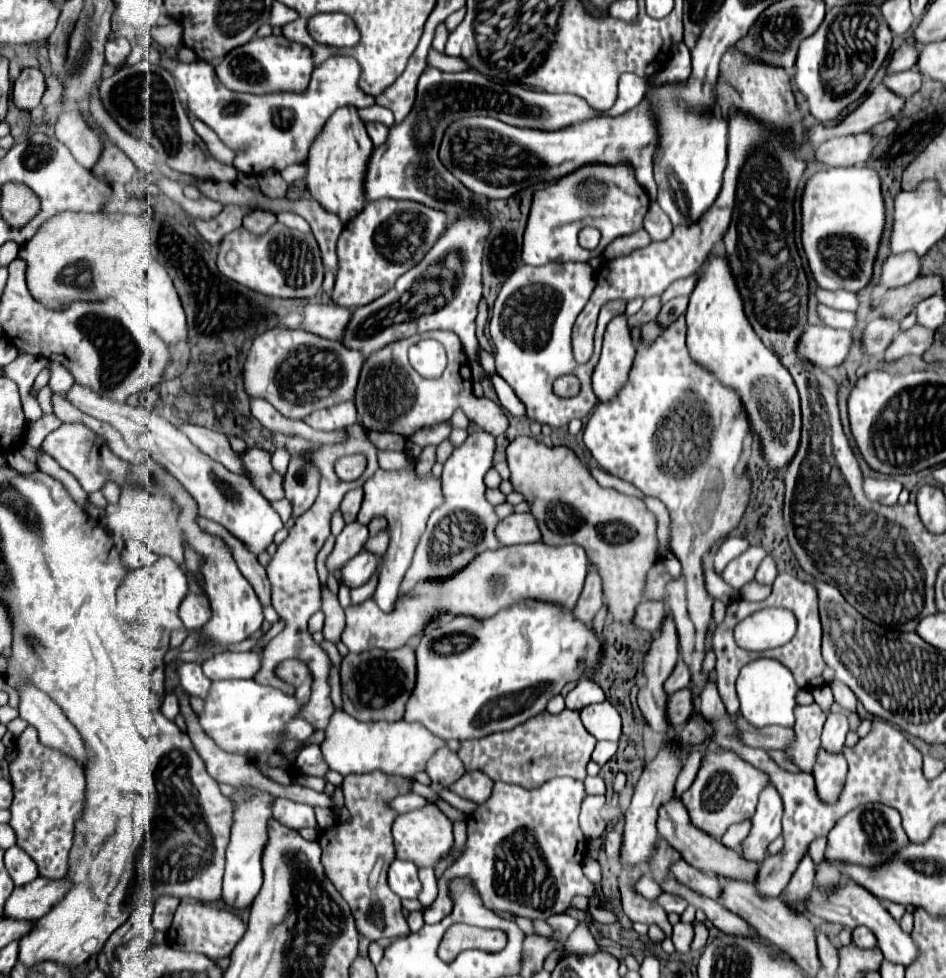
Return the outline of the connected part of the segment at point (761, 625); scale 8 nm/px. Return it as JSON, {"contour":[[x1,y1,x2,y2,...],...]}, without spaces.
{"contour":[[765,608,735,626,735,642,745,650,771,650,795,636,797,618,785,608]]}

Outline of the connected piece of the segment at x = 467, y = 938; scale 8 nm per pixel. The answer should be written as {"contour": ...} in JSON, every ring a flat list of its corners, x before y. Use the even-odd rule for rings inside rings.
{"contour":[[459,924,455,930,445,932,438,948,438,956,443,962,451,962,463,950,499,952,505,946,505,942,507,936,501,930,481,930,475,926]]}

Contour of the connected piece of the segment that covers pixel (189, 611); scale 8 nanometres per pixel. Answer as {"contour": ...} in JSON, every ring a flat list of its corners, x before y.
{"contour":[[189,592,181,606,179,606,179,616,189,632,195,628,201,628,203,624,209,622,211,618,211,608,209,608,209,598,205,594,193,594]]}

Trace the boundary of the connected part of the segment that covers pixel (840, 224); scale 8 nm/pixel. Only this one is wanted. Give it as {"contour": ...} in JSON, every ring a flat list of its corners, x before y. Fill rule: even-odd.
{"contour":[[839,166,809,178,803,194,803,248,815,282,825,290,859,292,869,286,885,230,881,176,869,166]]}

